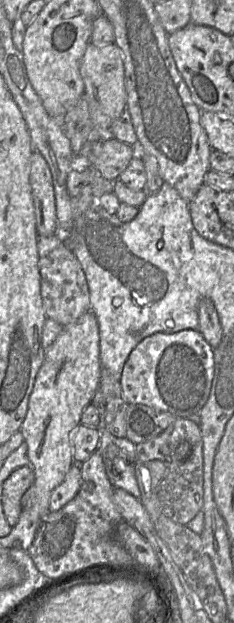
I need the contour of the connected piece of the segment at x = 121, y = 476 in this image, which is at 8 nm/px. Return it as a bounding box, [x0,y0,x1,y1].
[96,416,141,499]

